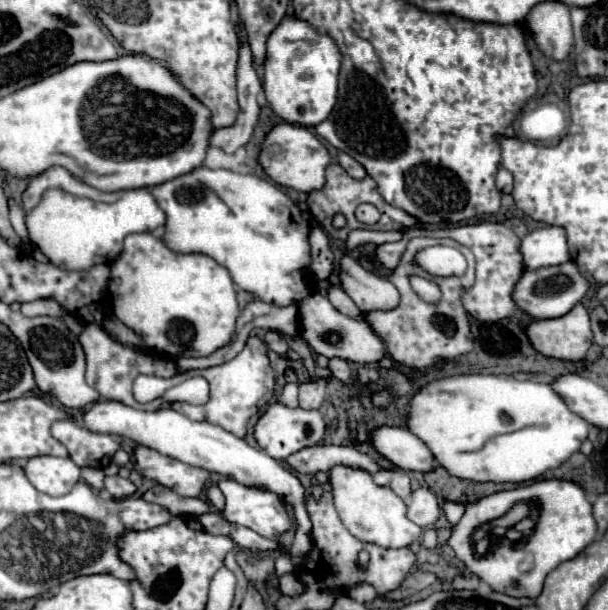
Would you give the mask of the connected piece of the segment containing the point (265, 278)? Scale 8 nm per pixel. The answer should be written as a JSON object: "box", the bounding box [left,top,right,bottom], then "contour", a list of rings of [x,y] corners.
{"box":[153,166,313,306],"contour":[[[205,166],[191,174],[153,188],[157,204],[167,212],[163,242],[173,252],[211,256],[231,272],[239,288],[263,302],[289,306],[307,298],[313,292],[307,276],[311,266],[309,222],[285,190],[255,174],[209,170]]]}

